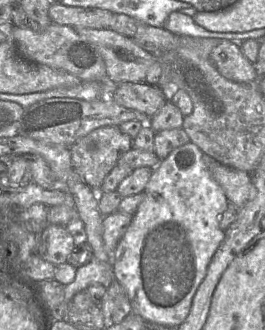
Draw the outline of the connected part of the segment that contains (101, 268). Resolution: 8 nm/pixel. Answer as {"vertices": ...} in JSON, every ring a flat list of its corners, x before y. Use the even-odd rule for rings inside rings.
{"vertices":[[112,256,110,262,93,258,91,262,77,268,74,281,65,285,65,300,69,303,76,293,87,289,92,284,101,283,107,287,113,280,115,280,115,275,113,273]]}

